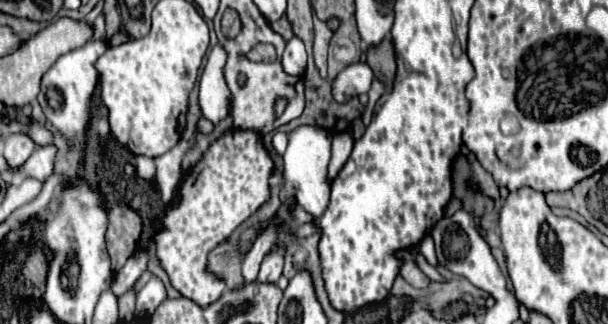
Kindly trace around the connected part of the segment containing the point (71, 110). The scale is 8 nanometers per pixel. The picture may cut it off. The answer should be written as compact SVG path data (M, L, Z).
M106 40L86 42L82 48L76 48L68 54L62 54L42 76L38 102L48 118L48 122L58 128L70 140L84 132L90 116L90 98L96 86L96 60L106 52Z

